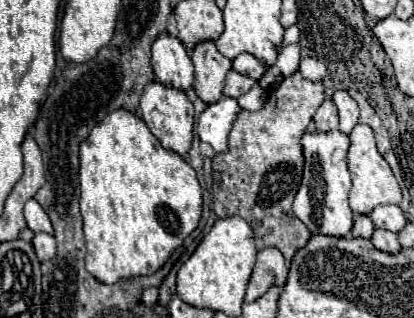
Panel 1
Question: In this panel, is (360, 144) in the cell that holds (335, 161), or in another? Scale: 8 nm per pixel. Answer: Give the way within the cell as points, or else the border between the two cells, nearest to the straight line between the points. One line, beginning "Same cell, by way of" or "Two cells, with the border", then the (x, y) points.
Two cells, with the border (349, 136), (350, 145), (346, 160), (348, 163), (348, 170), (351, 178), (351, 188), (348, 194), (348, 202), (351, 206), (351, 209), (355, 213)

